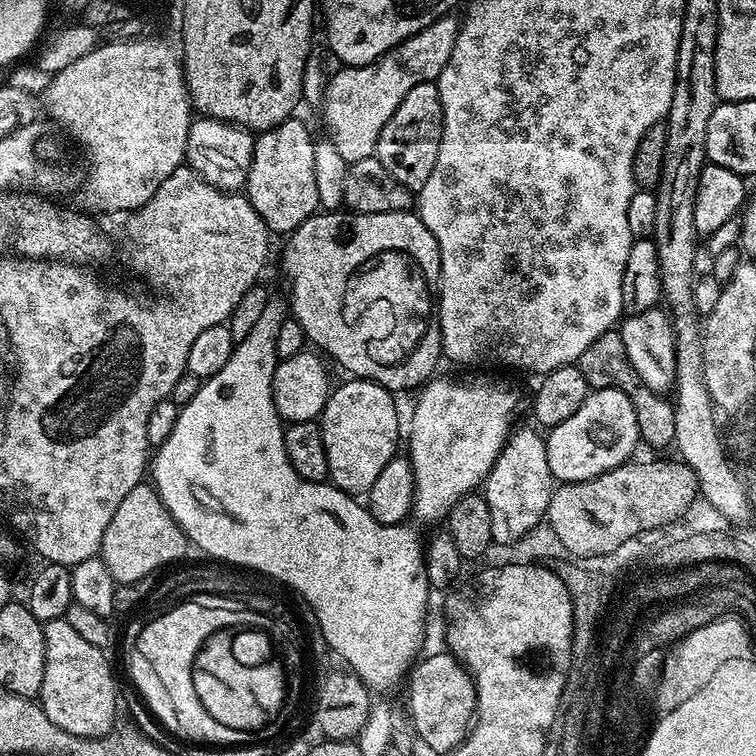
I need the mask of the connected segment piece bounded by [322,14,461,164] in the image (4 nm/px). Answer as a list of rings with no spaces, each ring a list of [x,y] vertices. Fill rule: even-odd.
[[[449,14],[438,18],[418,34],[406,38],[394,46],[384,56],[378,57],[372,64],[350,68],[341,67],[327,77],[322,105],[324,104],[324,124],[328,127],[327,139],[334,142],[338,154],[346,158],[349,164],[362,158],[376,155],[378,134],[382,126],[390,122],[390,114],[398,110],[402,98],[419,84],[431,84],[440,79],[446,62],[454,50],[456,35],[460,32],[461,21]]]

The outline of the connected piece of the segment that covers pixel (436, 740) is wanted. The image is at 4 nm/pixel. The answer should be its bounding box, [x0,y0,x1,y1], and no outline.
[408,652,476,754]

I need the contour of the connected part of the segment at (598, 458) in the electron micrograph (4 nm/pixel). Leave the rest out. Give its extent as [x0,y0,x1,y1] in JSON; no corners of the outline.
[544,388,640,484]

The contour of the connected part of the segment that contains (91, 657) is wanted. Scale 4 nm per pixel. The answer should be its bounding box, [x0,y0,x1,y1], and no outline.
[38,619,118,737]

